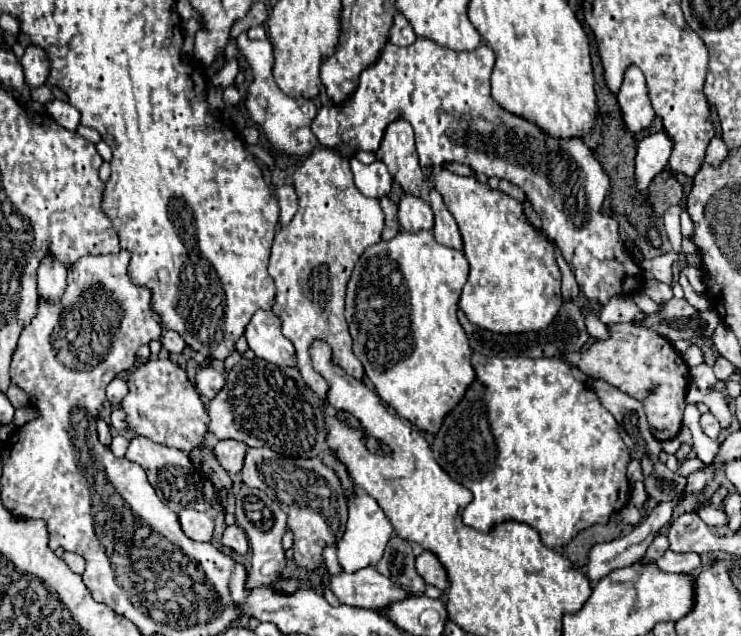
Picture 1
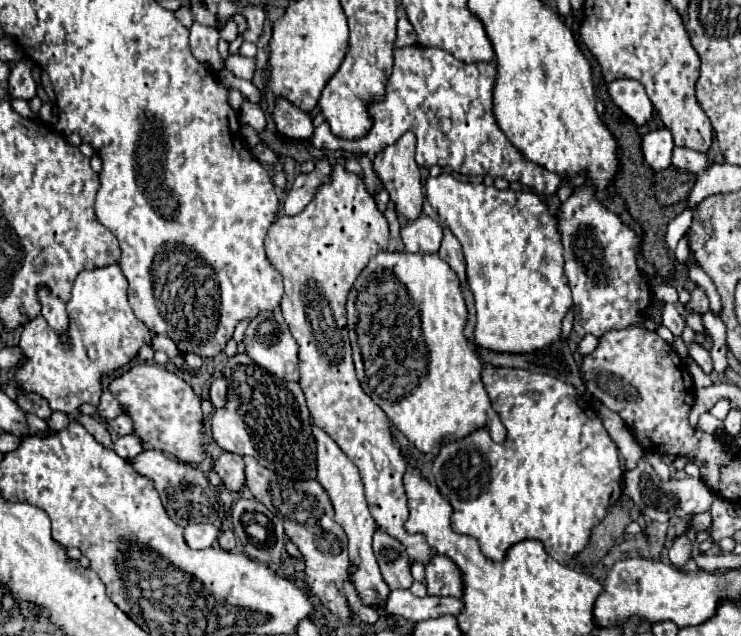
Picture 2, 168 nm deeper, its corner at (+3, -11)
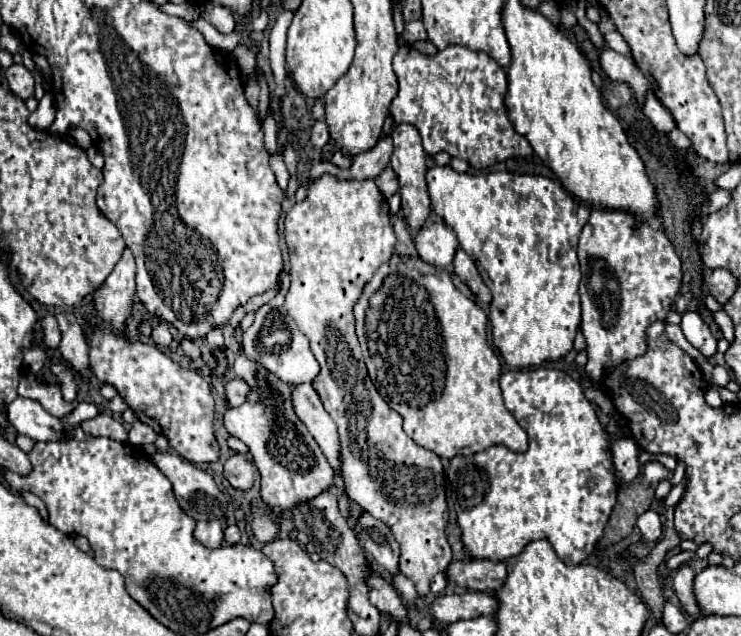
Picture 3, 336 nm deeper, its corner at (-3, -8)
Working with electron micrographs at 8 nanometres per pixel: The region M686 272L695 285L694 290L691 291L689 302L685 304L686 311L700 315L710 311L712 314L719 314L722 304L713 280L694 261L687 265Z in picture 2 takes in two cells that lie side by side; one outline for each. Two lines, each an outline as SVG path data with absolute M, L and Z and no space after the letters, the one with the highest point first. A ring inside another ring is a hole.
M694 261L687 265L686 272L695 287L703 289L703 292L709 300L710 311L712 314L719 314L722 304L713 280L711 280L711 278L705 273L705 270Z
M695 287L690 294L690 300L685 304L686 311L703 315L710 312L709 300L702 288Z

